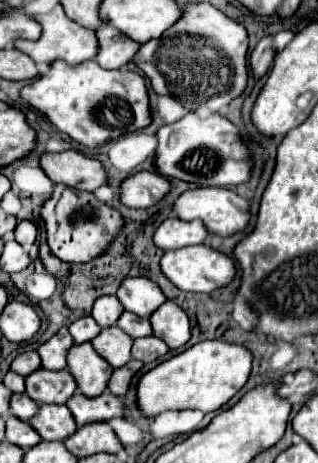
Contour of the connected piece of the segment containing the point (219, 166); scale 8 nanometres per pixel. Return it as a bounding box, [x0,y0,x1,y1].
[154,112,250,186]

